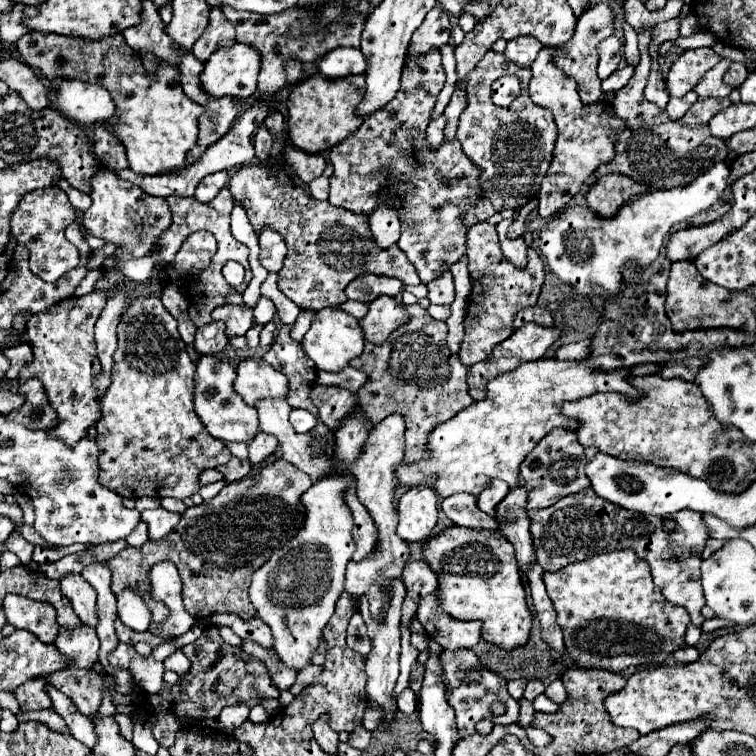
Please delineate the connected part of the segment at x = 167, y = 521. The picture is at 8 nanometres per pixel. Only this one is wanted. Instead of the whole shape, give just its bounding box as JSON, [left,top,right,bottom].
[142,507,180,541]

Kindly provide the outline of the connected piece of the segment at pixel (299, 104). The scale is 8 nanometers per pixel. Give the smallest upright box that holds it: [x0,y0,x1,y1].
[288,73,364,153]

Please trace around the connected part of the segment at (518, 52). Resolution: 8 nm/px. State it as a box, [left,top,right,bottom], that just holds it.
[504,35,542,67]

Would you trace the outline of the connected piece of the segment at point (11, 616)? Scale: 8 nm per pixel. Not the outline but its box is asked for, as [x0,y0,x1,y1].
[4,595,58,643]

